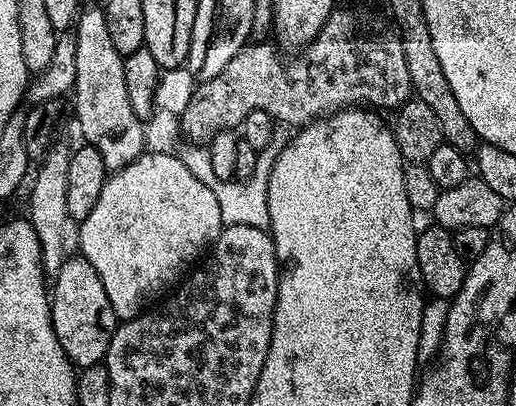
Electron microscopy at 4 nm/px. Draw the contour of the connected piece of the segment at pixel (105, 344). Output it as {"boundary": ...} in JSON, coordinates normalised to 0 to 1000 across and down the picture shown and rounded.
{"boundary":[[[157,628],[130,631],[112,660],[109,690],[112,695],[107,702],[103,695],[97,732],[97,783],[105,798],[105,820],[110,823],[124,865],[136,877],[145,901],[192,897],[203,882],[221,813],[229,808],[233,793],[221,771],[221,759],[213,751],[209,717],[202,712],[202,697],[196,695],[194,677],[186,672],[186,658],[178,658],[178,648],[171,648]]]}

